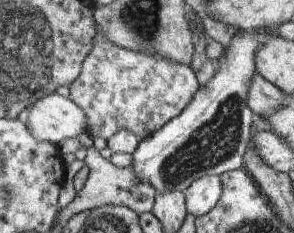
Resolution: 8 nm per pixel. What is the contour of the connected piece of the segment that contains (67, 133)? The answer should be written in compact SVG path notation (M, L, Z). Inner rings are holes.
M58 93L42 97L23 112L21 119L37 139L57 145L60 141L87 132L85 110L70 98Z

